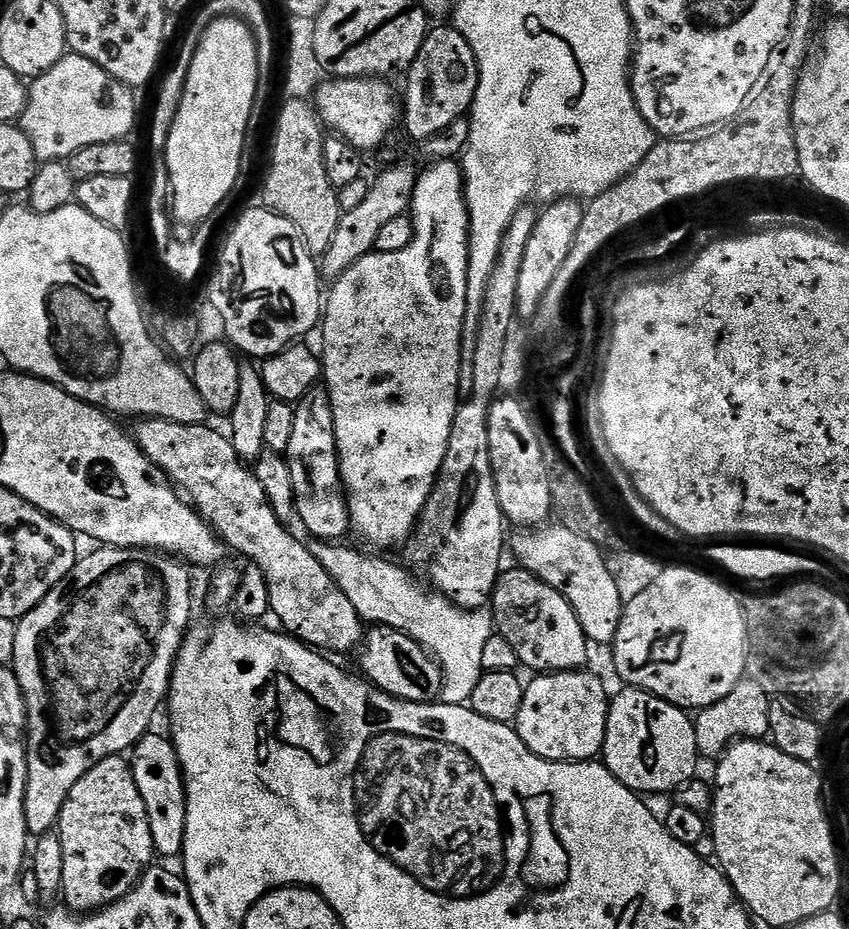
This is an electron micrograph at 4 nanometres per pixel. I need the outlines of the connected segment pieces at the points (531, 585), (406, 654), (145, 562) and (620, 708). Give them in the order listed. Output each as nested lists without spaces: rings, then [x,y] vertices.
[[[512,566],[509,572],[508,569],[501,571],[492,591],[490,611],[495,631],[502,638],[506,638],[506,642],[510,642],[510,646],[514,646],[517,661],[521,665],[525,664],[526,667],[533,668],[533,673],[575,672],[587,665],[584,663],[588,660],[590,641],[588,635],[582,630],[582,622],[578,622],[578,614],[574,614],[570,602],[566,602],[566,598],[562,598],[562,594],[558,594],[558,590],[554,590],[554,586],[542,582],[525,568]]]
[[[372,626],[367,629],[359,653],[363,675],[386,694],[419,704],[435,701],[440,694],[440,666],[423,646],[396,629]]]
[[[100,546],[89,556],[81,555],[76,564],[34,606],[34,610],[27,612],[23,618],[15,621],[16,633],[14,634],[14,654],[10,661],[12,673],[18,678],[18,686],[22,688],[22,694],[26,698],[26,714],[28,715],[28,727],[26,729],[26,747],[28,749],[28,781],[26,782],[26,822],[29,833],[33,837],[44,835],[57,827],[60,811],[76,783],[98,762],[102,762],[111,756],[119,756],[135,748],[143,736],[149,735],[152,719],[156,711],[161,711],[168,695],[168,686],[172,682],[172,670],[176,666],[176,657],[180,654],[180,646],[184,643],[184,637],[189,631],[188,623],[192,620],[192,580],[188,577],[189,569],[179,559],[171,555],[155,550],[142,548],[113,548]]]
[[[621,687],[621,692],[611,697],[608,705],[608,721],[606,722],[606,738],[602,763],[612,771],[627,788],[637,794],[644,792],[675,793],[682,782],[693,779],[697,775],[696,760],[696,725],[693,717],[685,709],[674,706],[654,694],[644,692],[641,688]]]

